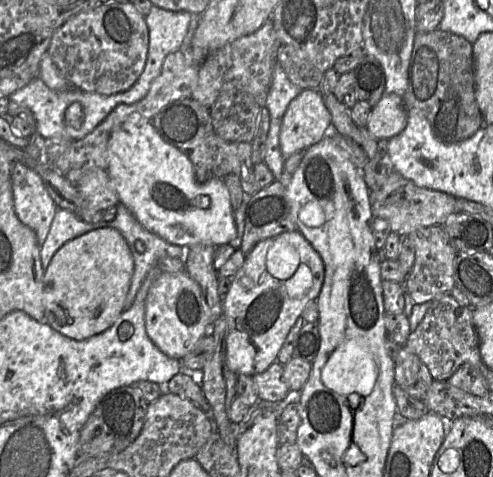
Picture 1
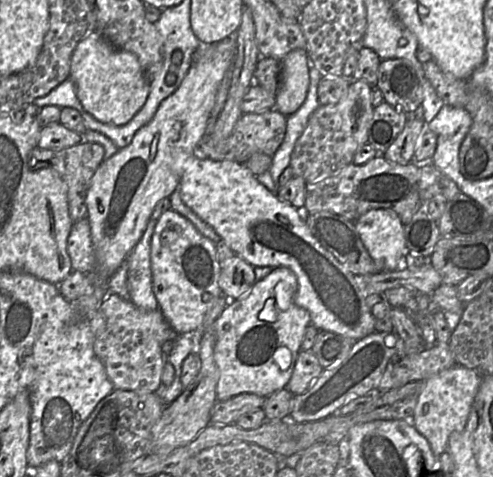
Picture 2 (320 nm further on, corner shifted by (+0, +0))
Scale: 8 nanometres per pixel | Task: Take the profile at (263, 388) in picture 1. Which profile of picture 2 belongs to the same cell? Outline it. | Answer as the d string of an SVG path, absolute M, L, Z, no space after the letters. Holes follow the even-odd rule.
M241 393L226 401L217 400L211 411L211 425L235 424L238 419L252 411L263 408L264 397L253 393Z

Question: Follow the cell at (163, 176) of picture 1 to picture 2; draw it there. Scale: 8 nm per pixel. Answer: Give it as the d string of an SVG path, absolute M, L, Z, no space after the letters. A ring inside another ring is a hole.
M193 154L183 163L178 190L182 201L209 224L236 255L254 267L291 269L297 278L294 302L309 312L311 323L318 330L333 332L353 341L375 332L375 320L366 302L368 294L361 287L358 275L350 272L314 237L305 221L306 210L295 208L269 191L244 164L200 159Z

